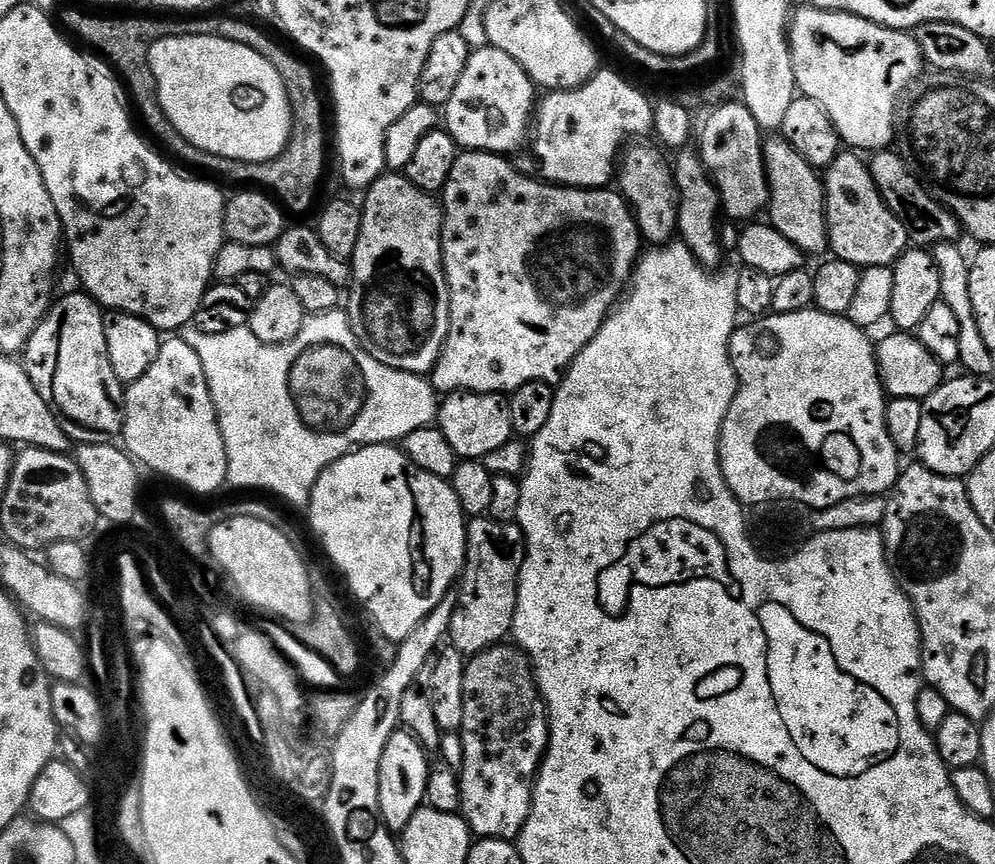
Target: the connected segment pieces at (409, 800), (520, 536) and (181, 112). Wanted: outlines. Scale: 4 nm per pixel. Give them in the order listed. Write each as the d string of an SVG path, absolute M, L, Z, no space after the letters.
M403 730L397 732L386 742L386 750L382 750L382 762L378 762L378 806L384 825L393 834L402 834L406 826L410 826L410 818L419 808L425 807L426 782L430 767L429 753L414 738Z
M489 515L473 516L468 520L468 555L464 558L464 570L458 581L456 609L448 631L451 647L456 648L465 658L474 657L488 648L503 645L509 639L514 622L514 610L518 602L520 571L524 565L525 555L524 532L519 524L515 522L503 524L493 520Z
M169 34L152 45L150 66L168 121L194 146L227 160L241 160L247 164L261 164L284 152L292 136L292 107L284 80L261 52L221 36Z

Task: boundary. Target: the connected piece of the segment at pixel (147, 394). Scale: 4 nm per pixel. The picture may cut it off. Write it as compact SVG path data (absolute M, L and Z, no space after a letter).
M168 338L161 343L154 366L138 382L127 385L122 407L122 444L133 460L200 496L225 487L226 446L216 421L206 370L202 370L202 358L183 338Z

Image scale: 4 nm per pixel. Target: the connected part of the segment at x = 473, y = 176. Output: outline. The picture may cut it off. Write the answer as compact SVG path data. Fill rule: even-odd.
M464 150L457 155L454 162L454 170L450 170L450 178L446 182L442 193L442 211L444 213L444 229L440 231L440 242L444 246L444 273L448 279L448 293L450 294L450 322L448 323L448 337L444 343L444 349L440 355L440 360L436 363L436 367L430 373L430 383L437 393L451 394L454 392L494 392L497 394L510 394L514 390L518 390L522 386L526 386L530 382L542 382L543 384L555 385L561 379L563 373L568 371L568 367L574 362L574 358L578 358L580 351L591 342L594 334L598 334L598 330L604 324L605 318L612 313L613 308L620 303L625 291L626 285L632 279L632 269L636 266L636 261L642 255L642 237L640 228L636 225L636 217L632 215L632 210L628 206L628 201L620 195L616 190L605 190L602 188L566 188L549 184L539 178L533 178L531 175L523 176L518 169L512 164L507 164L505 157L500 154L491 152L473 152Z

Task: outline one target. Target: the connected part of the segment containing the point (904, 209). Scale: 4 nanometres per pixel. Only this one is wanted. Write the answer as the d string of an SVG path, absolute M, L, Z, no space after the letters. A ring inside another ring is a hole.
M885 150L871 157L872 177L880 191L880 197L906 230L909 241L916 246L935 246L959 241L962 229L956 215L939 204L928 189L912 174L912 169L904 162L904 157L896 150Z

